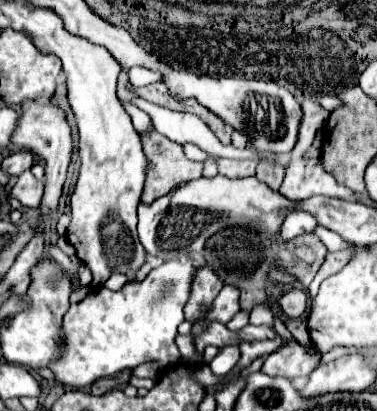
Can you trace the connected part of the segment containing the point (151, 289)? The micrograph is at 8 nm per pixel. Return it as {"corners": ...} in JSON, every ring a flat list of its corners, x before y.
{"corners":[[166,261,152,269,140,283,128,281,120,291,98,287,84,301,70,305,64,315,66,347,64,355,50,365,62,385,84,387,102,377,112,377,122,369,134,369,140,363,160,361,172,365,180,361,180,351,174,343,176,329,184,321,184,305,190,293,192,273,198,263]]}

